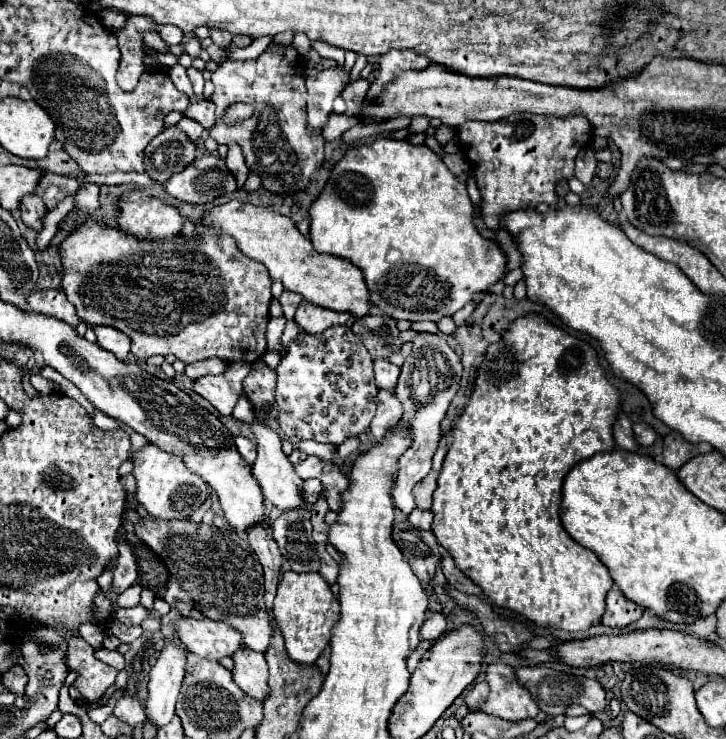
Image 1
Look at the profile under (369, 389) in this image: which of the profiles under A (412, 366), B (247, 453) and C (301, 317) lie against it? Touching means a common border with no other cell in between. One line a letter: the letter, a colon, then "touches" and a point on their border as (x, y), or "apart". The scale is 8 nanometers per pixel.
A: apart
B: apart
C: touches (325, 328)

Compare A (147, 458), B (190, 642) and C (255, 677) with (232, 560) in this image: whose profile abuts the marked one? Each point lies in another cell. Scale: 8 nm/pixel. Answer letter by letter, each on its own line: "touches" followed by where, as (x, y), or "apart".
A: touches (168, 519)
B: touches (226, 624)
C: touches (254, 650)

